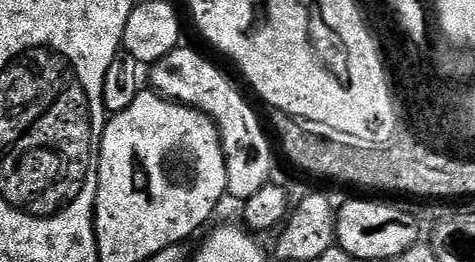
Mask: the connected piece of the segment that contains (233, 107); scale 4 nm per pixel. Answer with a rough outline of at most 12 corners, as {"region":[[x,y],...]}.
{"region":[[196,50],[151,63],[155,93],[215,124],[228,194],[272,178],[256,110]]}

